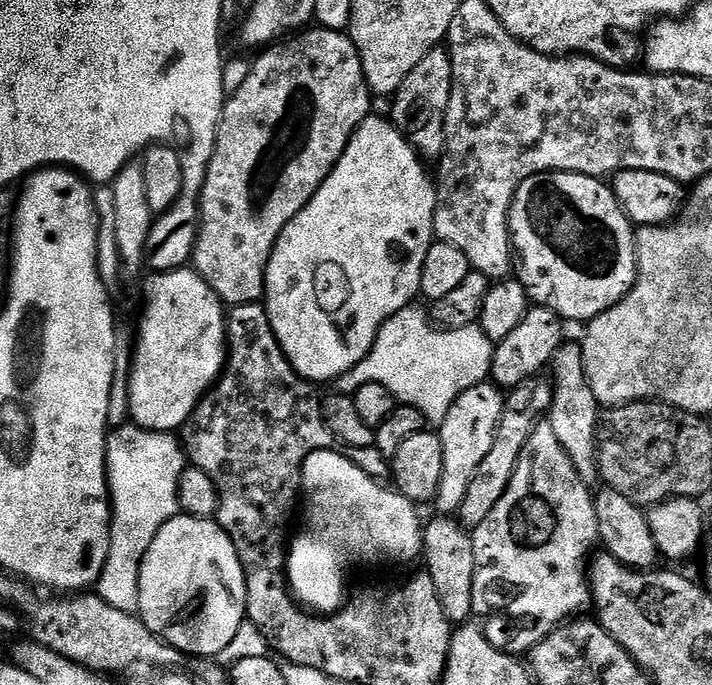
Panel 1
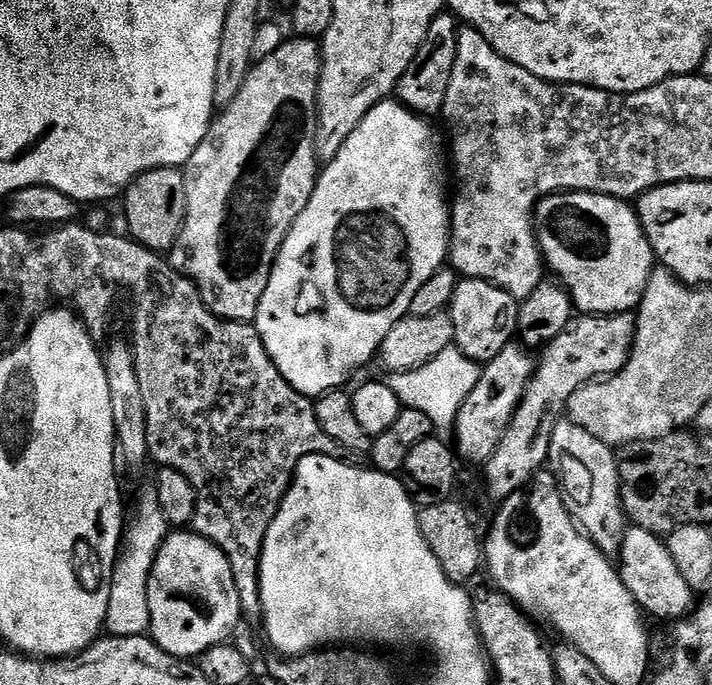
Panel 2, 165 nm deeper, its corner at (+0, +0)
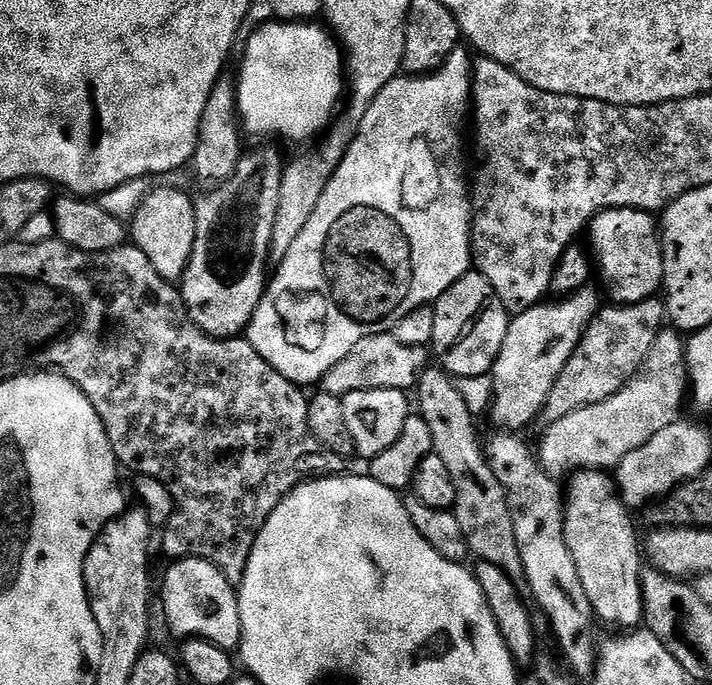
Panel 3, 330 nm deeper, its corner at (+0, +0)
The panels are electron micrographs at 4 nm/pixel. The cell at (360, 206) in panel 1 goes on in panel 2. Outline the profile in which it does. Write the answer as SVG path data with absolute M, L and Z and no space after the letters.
M389 98L384 100L378 106L374 106L374 110L370 110L370 114L366 114L366 118L362 118L362 122L354 130L354 134L350 134L350 138L346 138L346 142L342 142L342 150L338 150L338 154L333 160L327 161L323 165L322 171L316 182L314 194L310 194L310 202L306 202L306 210L302 210L302 214L298 214L298 218L294 222L294 226L290 230L290 234L286 234L286 238L280 247L280 253L276 256L276 261L272 267L272 282L270 285L270 304L272 300L272 308L276 311L276 336L280 339L280 348L284 352L288 352L288 368L286 364L286 375L290 386L295 392L300 392L303 396L315 398L325 396L327 392L334 392L345 387L344 383L355 374L359 368L367 366L371 360L379 353L382 342L386 338L386 334L390 334L390 330L394 330L394 326L402 317L409 315L414 302L414 294L418 294L418 290L422 290L422 286L426 286L426 282L430 282L430 278L434 278L434 274L445 267L446 261L450 256L450 188L444 185L444 164L446 168L446 160L440 156L436 156L436 136L432 133L432 128L428 124L429 121L423 115L417 114L405 108L403 104L395 99Z

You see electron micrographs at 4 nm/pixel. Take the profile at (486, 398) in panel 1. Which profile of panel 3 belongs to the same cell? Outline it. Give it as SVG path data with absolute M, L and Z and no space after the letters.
M589 286L573 292L571 296L553 299L553 304L535 304L530 310L515 313L509 319L506 342L502 342L502 350L490 373L490 417L497 424L497 429L516 434L521 431L519 428L526 427L531 420L539 417L546 398L550 398L554 382L558 382L558 374L562 374L566 362L570 362L589 322L602 307L594 288Z

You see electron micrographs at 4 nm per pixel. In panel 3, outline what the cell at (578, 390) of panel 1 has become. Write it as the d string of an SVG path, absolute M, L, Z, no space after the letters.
M607 471L577 472L567 481L564 498L564 533L566 546L574 558L582 590L590 598L595 619L601 625L609 624L612 630L636 630L644 624L644 581L642 579L642 540L636 537L632 525L633 513L624 504L615 479Z

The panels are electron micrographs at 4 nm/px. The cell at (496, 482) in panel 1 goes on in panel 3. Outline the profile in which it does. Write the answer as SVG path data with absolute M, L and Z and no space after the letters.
M653 298L637 304L611 307L601 307L596 313L578 342L570 362L566 362L562 374L558 374L558 382L554 382L550 398L546 398L538 417L541 425L558 422L558 418L566 418L566 414L574 414L574 410L606 402L606 398L626 387L644 365L644 359L650 354L650 346L654 346L666 324L665 301Z

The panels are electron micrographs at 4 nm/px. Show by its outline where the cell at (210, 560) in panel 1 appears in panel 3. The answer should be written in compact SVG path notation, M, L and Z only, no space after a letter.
M198 558L177 560L167 565L168 573L164 576L164 616L168 619L168 628L179 638L209 640L220 648L239 649L240 646L240 598L237 589L214 566Z

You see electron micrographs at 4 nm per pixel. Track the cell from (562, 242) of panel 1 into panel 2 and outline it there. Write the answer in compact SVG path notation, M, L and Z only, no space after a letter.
M561 192L536 205L534 231L547 271L563 284L577 313L614 316L617 312L639 309L654 271L654 257L639 216L625 201L593 192Z

